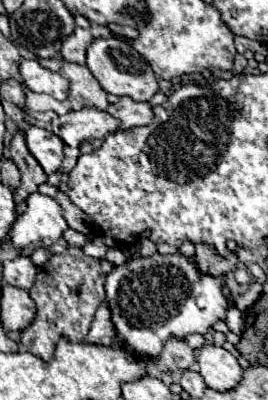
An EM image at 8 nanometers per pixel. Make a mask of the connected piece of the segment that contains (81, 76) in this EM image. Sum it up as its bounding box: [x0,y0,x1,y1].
[36,57,108,111]

